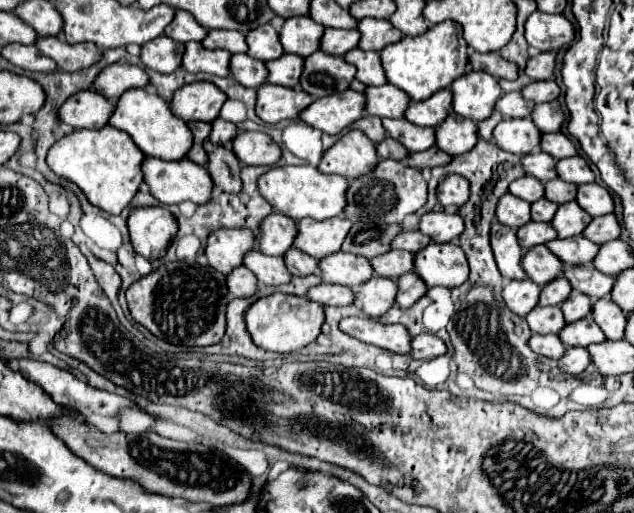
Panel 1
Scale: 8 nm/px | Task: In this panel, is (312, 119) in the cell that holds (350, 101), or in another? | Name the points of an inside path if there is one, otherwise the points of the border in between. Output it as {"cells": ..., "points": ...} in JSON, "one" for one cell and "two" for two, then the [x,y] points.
{"cells":"one","points":[[312,118]]}

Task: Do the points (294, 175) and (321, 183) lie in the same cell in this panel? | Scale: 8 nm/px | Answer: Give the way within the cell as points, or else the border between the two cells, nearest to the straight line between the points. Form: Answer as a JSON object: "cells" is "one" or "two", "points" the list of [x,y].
{"cells":"one","points":[[321,182]]}

